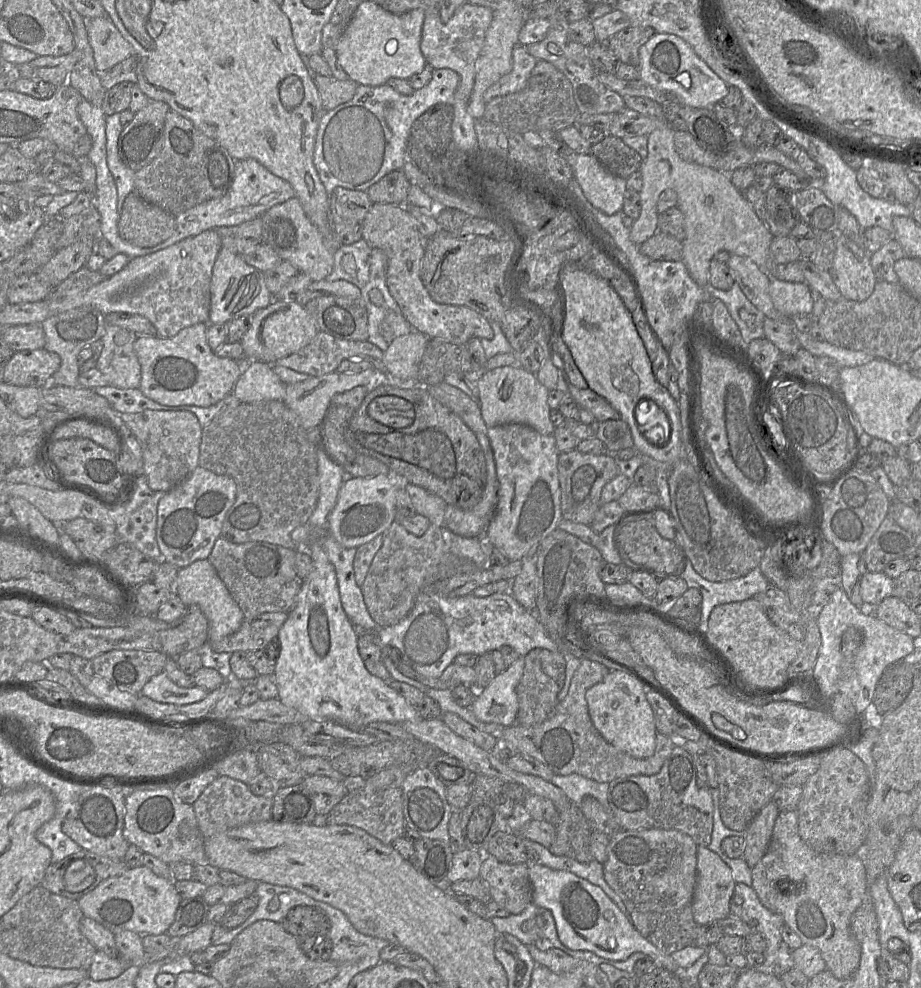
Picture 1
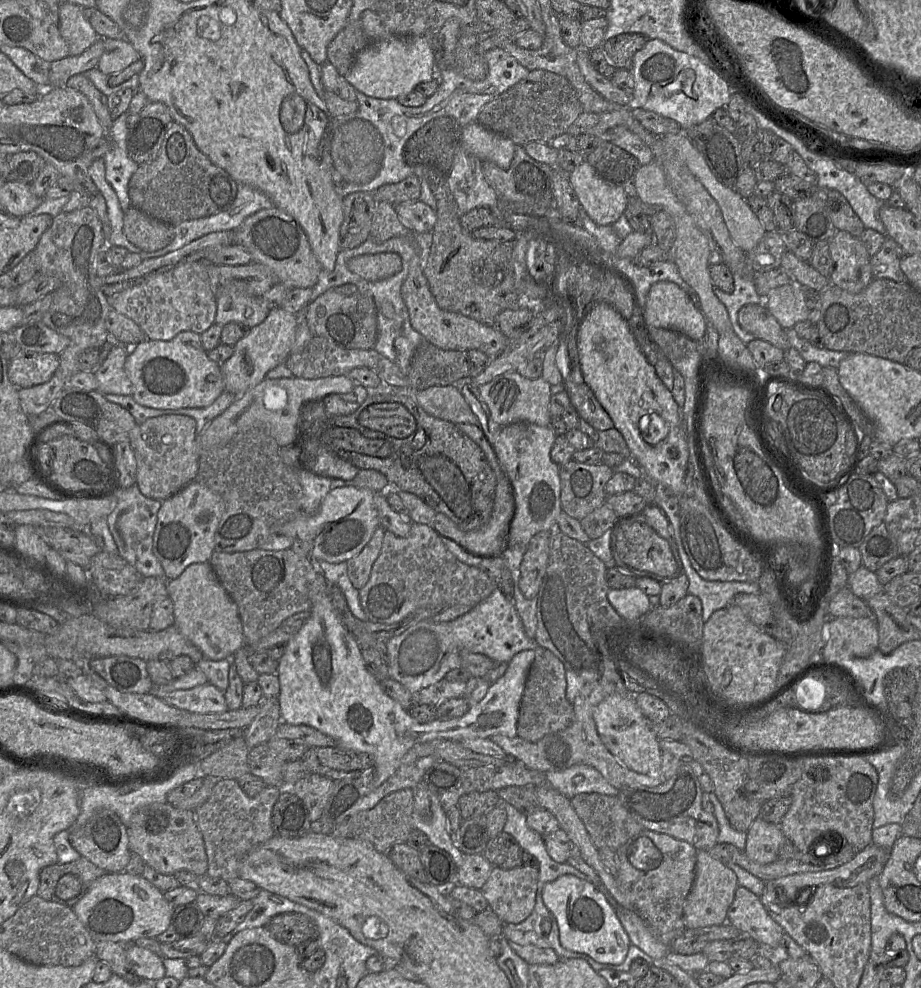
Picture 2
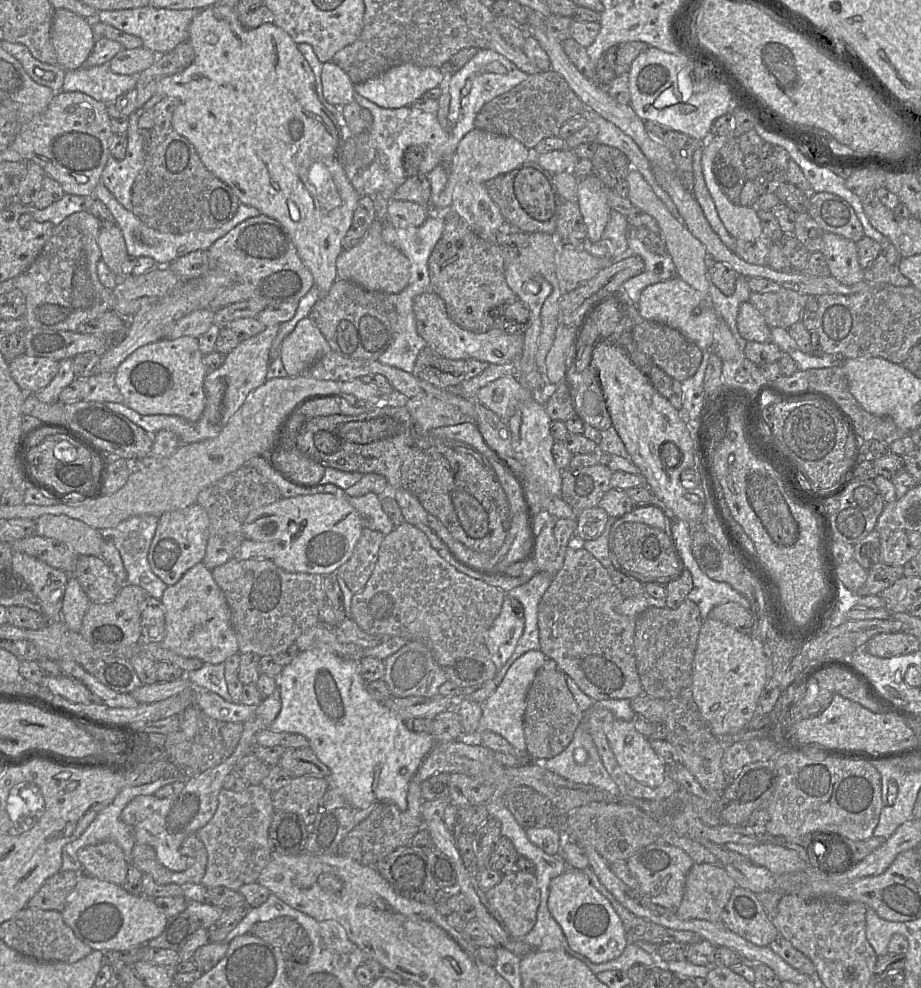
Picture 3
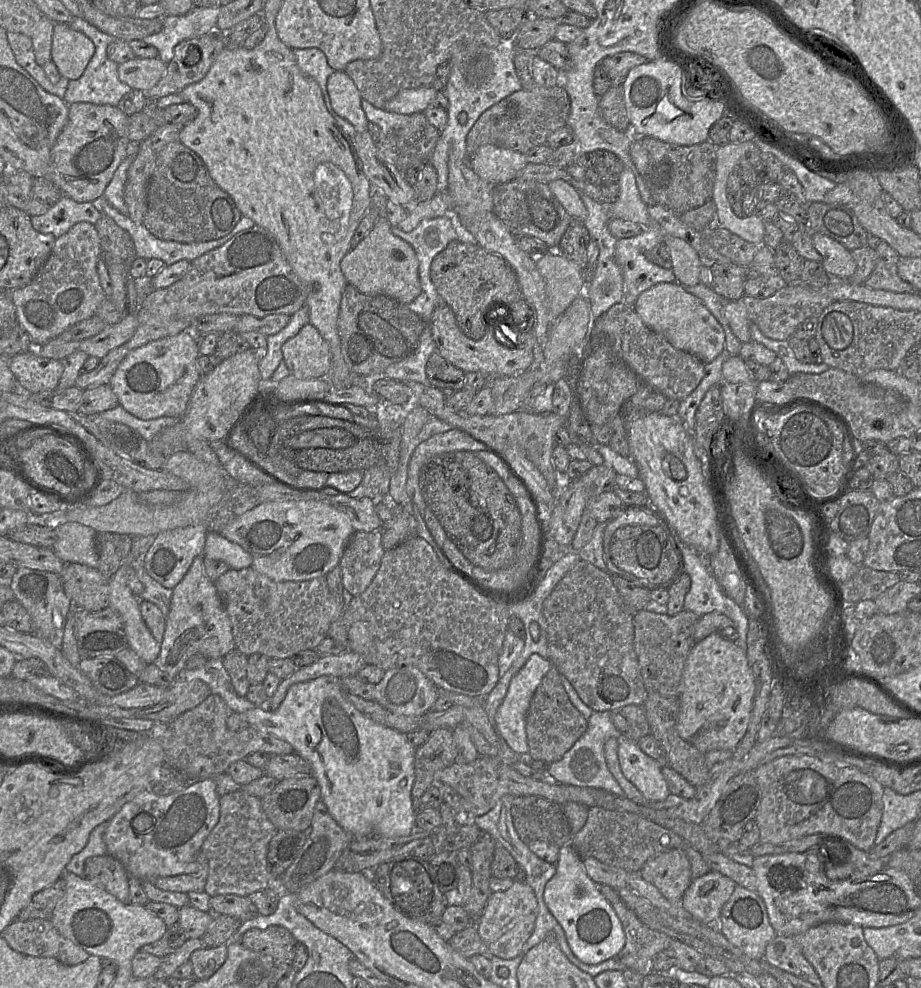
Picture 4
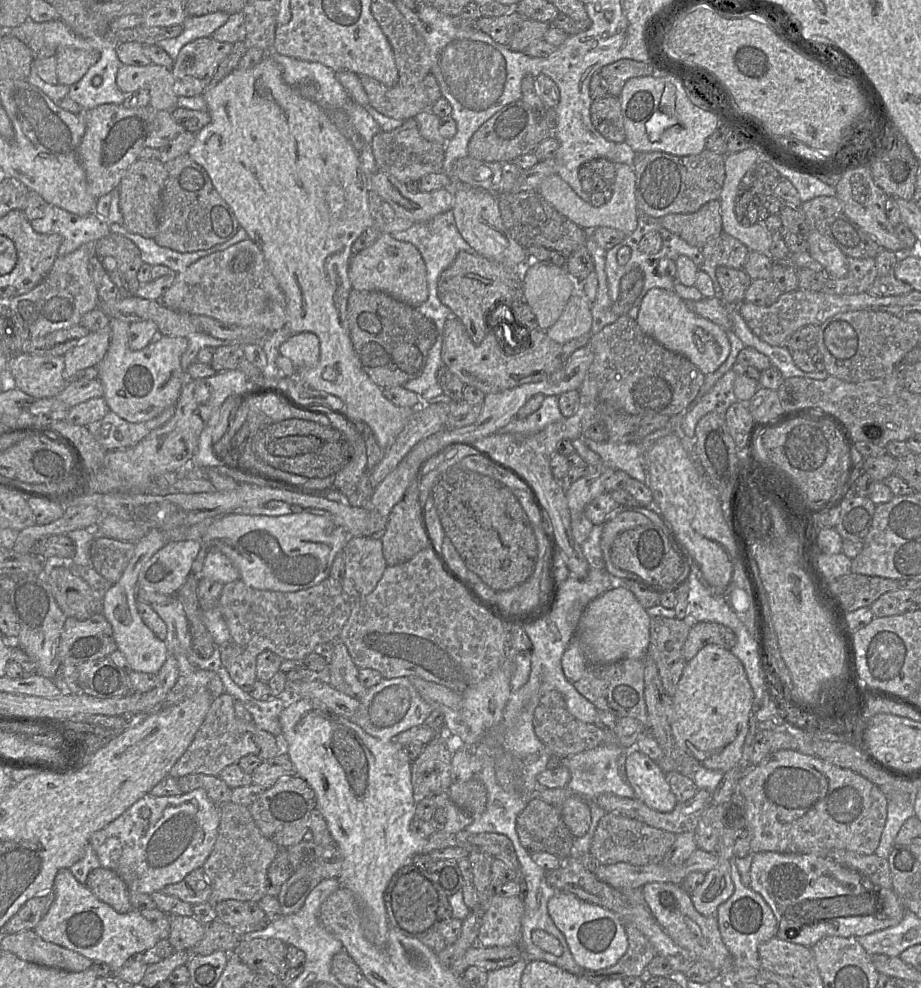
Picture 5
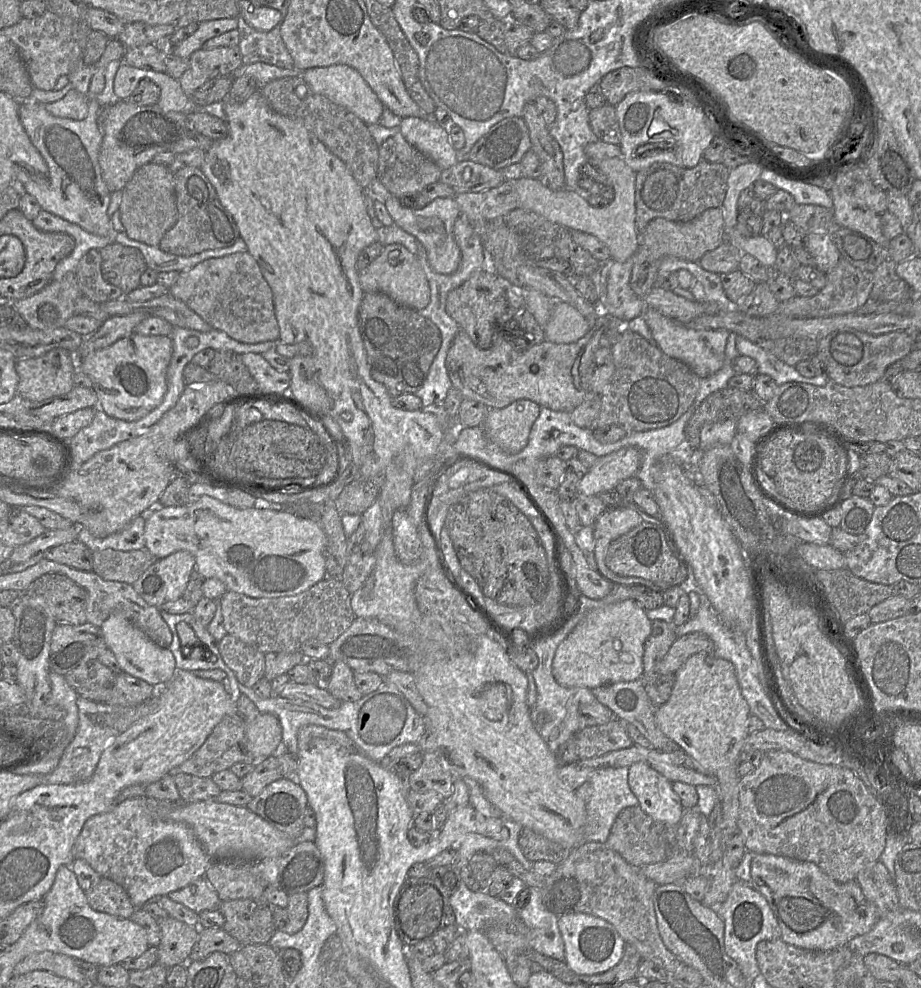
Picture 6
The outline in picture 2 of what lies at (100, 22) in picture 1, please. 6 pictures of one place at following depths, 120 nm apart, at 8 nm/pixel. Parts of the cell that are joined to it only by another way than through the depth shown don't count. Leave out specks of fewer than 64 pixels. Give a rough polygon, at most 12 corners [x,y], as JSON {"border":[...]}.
{"border":[[104,39],[97,68],[111,75],[141,58],[127,40]]}

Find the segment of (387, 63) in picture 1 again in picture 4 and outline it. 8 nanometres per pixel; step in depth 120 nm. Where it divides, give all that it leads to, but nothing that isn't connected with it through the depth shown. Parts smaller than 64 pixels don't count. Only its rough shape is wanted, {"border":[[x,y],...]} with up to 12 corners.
{"border":[[433,87],[401,90],[382,110],[423,113],[437,92]]}

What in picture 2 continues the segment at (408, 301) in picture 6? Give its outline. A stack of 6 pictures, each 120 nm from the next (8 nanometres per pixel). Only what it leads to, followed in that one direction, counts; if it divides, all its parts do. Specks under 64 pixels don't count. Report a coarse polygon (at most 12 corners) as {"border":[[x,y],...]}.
{"border":[[397,253],[353,257],[347,267],[365,280],[378,281],[398,273]]}

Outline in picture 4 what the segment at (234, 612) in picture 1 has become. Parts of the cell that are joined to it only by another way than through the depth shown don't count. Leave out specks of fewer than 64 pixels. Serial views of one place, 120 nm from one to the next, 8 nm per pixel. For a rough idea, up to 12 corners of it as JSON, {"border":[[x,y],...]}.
{"border":[[203,552],[172,589],[154,664],[177,678],[196,654],[236,648]]}

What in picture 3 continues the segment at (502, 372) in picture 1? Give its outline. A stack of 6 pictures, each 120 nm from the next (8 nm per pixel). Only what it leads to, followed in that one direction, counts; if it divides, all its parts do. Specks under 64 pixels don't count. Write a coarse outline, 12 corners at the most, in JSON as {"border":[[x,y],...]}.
{"border":[[515,377],[481,388],[475,401],[507,419],[532,396]]}

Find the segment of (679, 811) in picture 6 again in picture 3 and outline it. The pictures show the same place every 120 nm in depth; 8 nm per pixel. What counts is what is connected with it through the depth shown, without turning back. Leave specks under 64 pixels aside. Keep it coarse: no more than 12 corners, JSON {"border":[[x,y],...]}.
{"border":[[631,721],[603,723],[619,766],[655,788],[666,764]]}

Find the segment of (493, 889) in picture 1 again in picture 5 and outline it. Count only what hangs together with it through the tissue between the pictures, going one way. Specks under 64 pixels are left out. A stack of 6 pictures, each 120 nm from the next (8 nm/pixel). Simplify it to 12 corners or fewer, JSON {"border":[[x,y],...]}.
{"border":[[494,895],[484,914],[478,943],[519,945],[524,901]]}

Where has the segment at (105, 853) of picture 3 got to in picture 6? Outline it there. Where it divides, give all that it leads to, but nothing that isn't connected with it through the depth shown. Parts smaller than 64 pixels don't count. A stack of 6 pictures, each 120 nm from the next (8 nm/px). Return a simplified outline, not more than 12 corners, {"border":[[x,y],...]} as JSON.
{"border":[[101,877],[86,891],[97,912],[130,919],[125,889]]}

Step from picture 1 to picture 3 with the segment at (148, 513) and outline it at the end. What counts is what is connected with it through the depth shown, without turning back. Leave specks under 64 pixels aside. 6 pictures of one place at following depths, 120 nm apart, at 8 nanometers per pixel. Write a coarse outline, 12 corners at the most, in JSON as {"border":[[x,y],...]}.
{"border":[[133,516],[106,532],[121,555],[126,584],[161,600],[167,585],[148,552],[159,518]]}

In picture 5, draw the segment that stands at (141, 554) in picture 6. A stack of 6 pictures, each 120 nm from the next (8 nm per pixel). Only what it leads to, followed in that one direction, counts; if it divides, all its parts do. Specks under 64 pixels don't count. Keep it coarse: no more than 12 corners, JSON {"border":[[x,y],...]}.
{"border":[[102,535],[91,566],[112,584],[134,555],[135,543]]}

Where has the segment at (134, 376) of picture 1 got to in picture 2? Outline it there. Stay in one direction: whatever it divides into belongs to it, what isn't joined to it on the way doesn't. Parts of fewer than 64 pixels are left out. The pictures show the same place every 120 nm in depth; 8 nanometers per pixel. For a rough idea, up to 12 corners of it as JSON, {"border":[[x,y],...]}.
{"border":[[113,345],[95,372],[97,391],[133,394],[124,369],[130,349]]}

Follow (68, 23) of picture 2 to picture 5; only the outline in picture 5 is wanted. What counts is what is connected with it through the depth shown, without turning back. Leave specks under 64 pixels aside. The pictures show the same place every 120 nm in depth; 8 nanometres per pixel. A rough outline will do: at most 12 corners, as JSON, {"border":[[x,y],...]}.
{"border":[[56,49],[58,83],[77,83],[100,57],[97,51]]}

